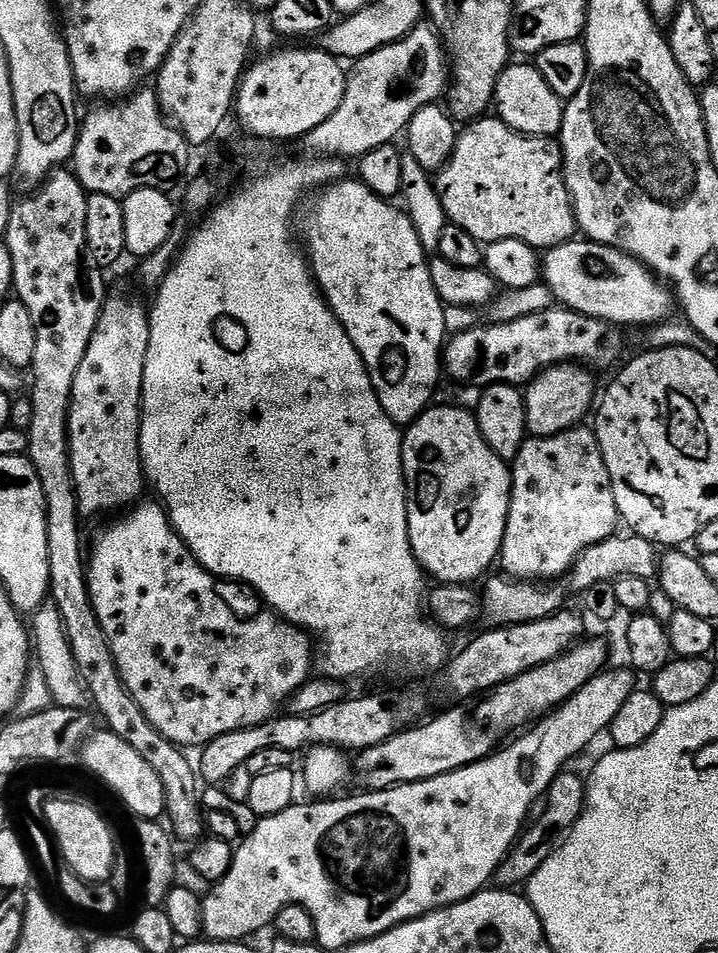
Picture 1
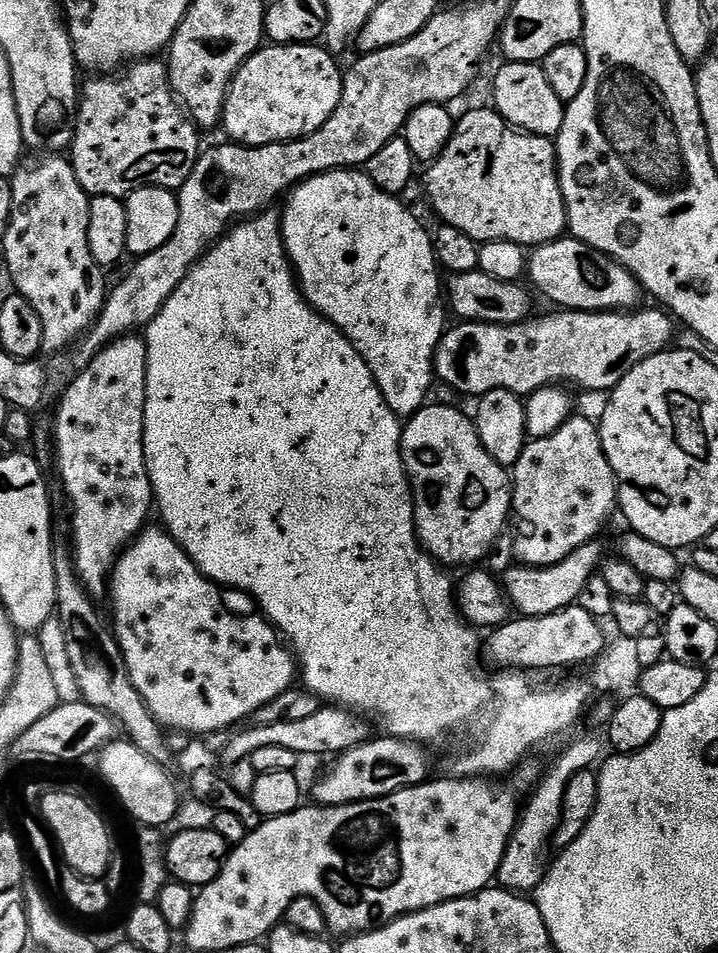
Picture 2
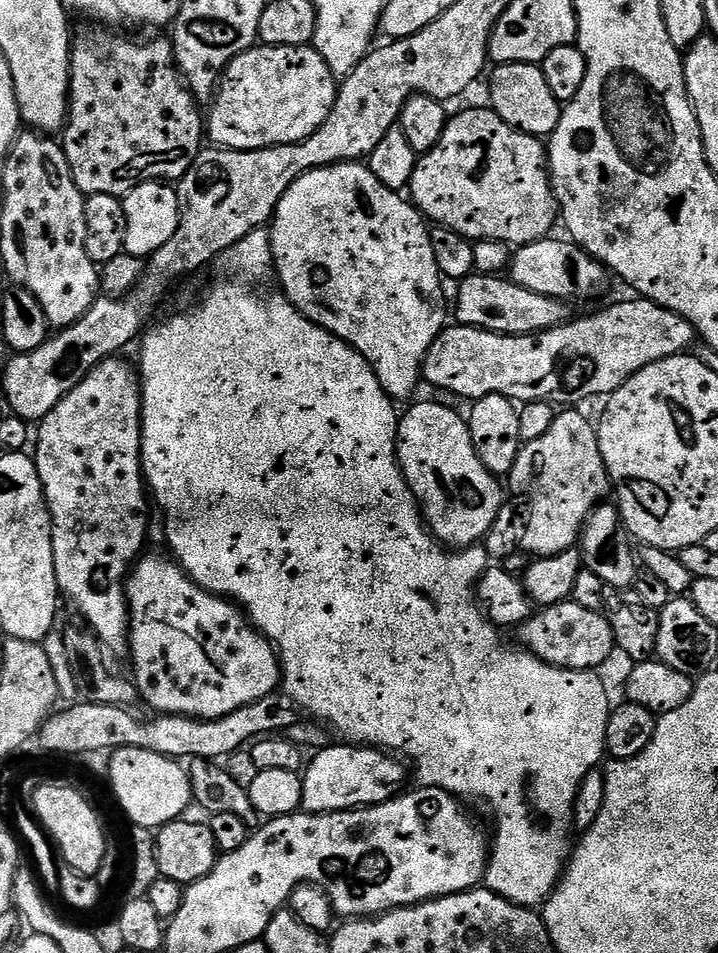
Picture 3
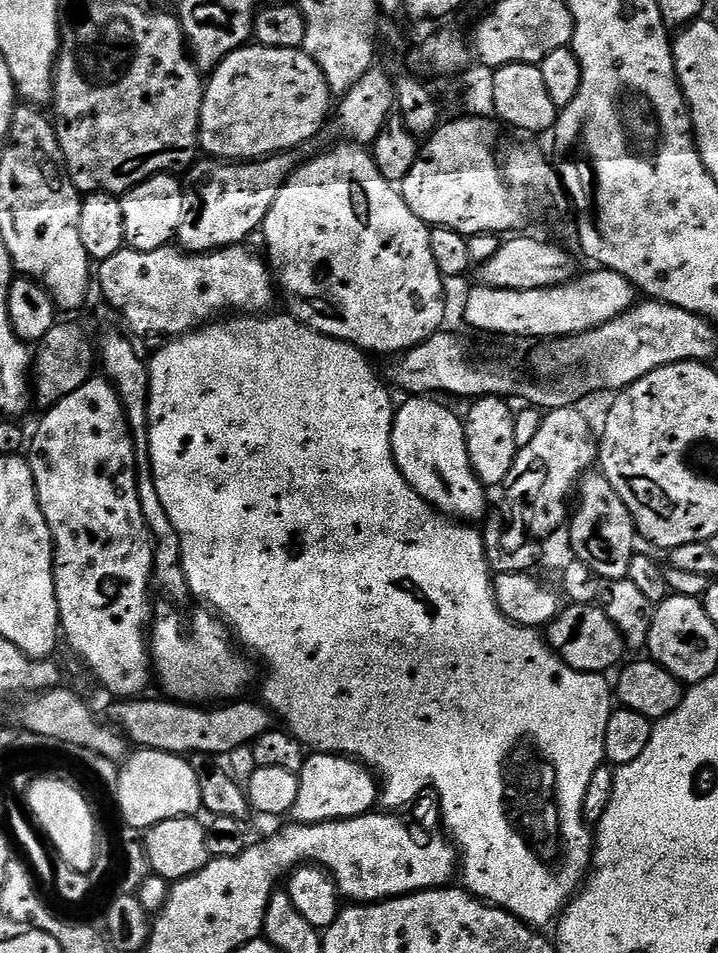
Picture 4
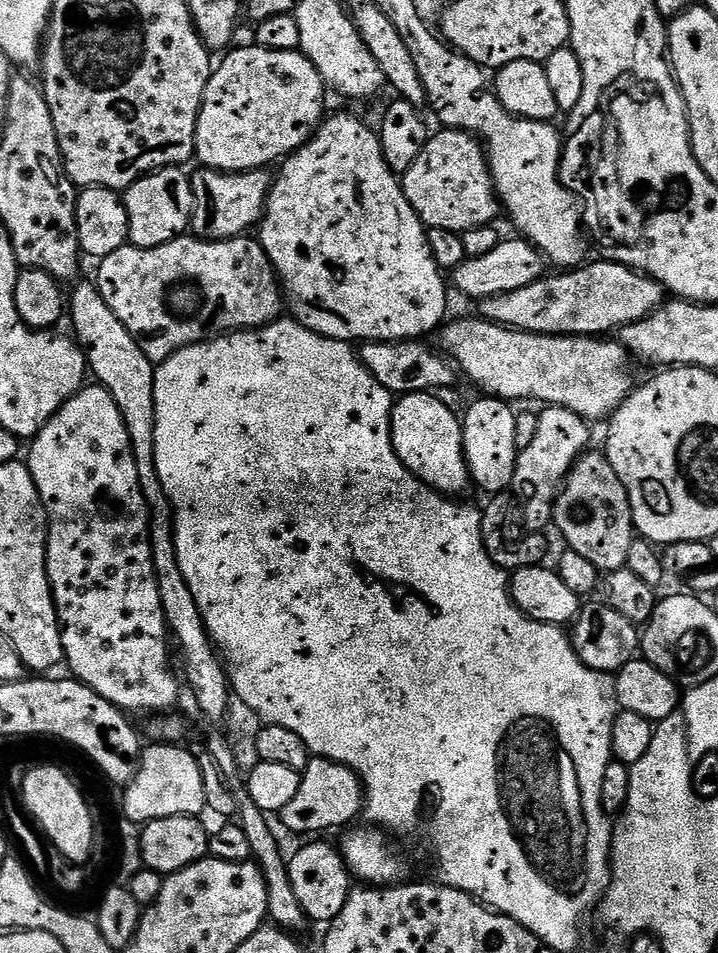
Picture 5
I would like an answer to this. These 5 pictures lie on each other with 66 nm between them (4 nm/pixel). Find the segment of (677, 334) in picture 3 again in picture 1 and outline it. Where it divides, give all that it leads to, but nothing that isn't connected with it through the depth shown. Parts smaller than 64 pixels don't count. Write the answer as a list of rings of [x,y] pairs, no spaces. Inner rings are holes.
[[[553,306],[506,324],[492,322],[488,326],[468,328],[445,343],[442,368],[447,375],[449,372],[464,384],[524,386],[545,368],[556,364],[575,362],[592,370],[615,369],[621,363],[620,355],[624,352],[624,336],[620,333],[623,331],[619,327],[563,306]]]

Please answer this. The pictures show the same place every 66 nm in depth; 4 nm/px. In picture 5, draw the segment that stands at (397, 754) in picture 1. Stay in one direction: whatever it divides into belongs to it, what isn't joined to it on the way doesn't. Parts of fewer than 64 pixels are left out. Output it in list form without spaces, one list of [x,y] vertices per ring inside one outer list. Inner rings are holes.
[[[319,758],[309,759],[307,766],[300,778],[298,794],[294,794],[294,799],[278,813],[278,820],[281,820],[290,831],[296,836],[308,836],[311,832],[328,832],[331,828],[347,829],[355,816],[359,817],[364,811],[364,786],[354,774],[344,764],[335,764],[332,760],[321,760]]]

